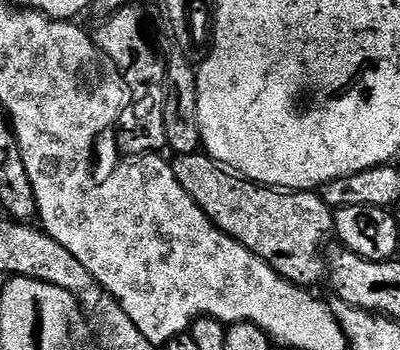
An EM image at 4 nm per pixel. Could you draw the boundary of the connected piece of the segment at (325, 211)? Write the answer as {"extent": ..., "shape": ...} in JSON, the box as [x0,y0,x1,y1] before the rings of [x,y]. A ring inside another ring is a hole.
{"extent":[171,151,334,290],"shape":[[[203,151],[176,156],[171,165],[182,190],[202,206],[210,222],[242,242],[246,250],[258,254],[282,278],[309,290],[315,289],[315,284],[325,283],[326,260],[322,249],[334,232],[334,212],[315,191],[293,192],[254,184],[217,164]]]}

